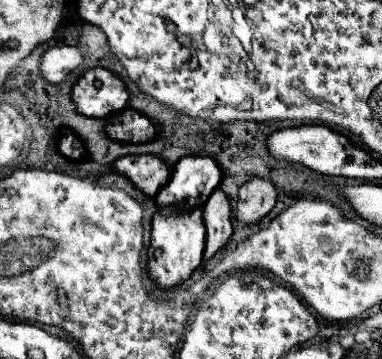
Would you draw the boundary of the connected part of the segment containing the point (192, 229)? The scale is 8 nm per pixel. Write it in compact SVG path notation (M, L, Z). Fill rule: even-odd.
M165 208L153 216L151 226L153 230L151 230L151 244L147 250L147 272L159 288L167 290L171 286L185 282L203 260L205 226L201 210L195 208L189 212L179 212L175 208Z

